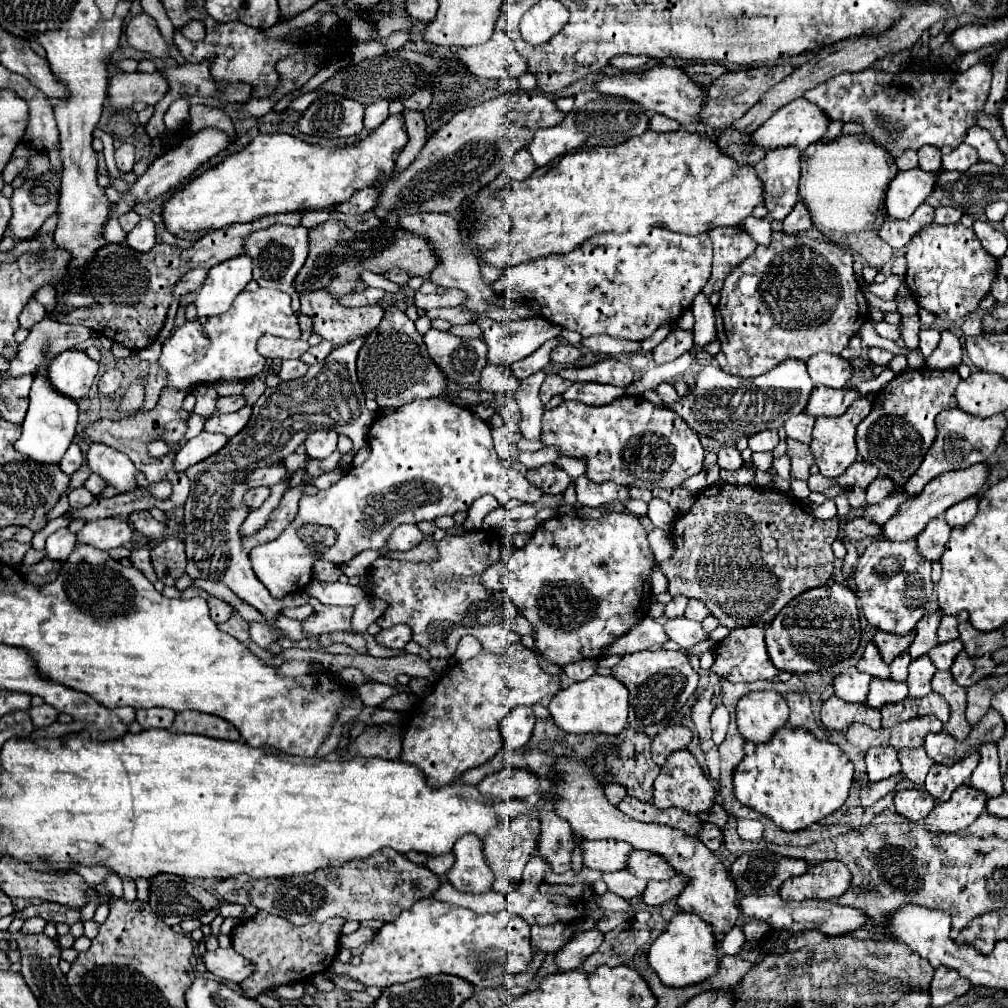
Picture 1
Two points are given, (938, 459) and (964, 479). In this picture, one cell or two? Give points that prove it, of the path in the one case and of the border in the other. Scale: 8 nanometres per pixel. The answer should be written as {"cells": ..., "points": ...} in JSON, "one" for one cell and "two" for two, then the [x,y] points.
{"cells":"two","points":[[908,497],[916,496],[931,480],[936,479],[937,476],[945,472],[964,470],[965,468],[984,463]]}

